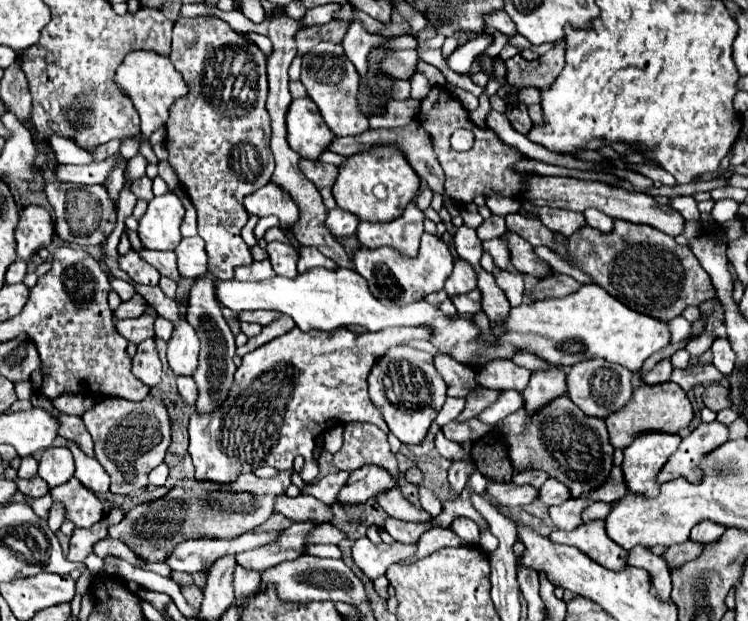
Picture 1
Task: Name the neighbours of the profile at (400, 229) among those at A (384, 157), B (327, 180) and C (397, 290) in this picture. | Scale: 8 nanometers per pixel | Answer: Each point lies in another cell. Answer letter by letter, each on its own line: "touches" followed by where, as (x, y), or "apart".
A: touches (390, 220)
B: apart
C: touches (397, 249)

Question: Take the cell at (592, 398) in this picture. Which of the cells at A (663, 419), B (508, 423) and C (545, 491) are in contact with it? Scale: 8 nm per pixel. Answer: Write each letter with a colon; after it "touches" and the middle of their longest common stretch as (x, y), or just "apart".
A: touches (623, 405)
B: touches (581, 408)
C: apart

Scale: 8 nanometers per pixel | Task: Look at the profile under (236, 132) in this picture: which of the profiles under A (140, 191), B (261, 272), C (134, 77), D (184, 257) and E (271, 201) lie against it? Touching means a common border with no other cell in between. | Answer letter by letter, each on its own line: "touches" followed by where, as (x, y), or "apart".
A: apart
B: touches (238, 266)
C: touches (186, 87)
D: touches (205, 250)
E: touches (250, 194)

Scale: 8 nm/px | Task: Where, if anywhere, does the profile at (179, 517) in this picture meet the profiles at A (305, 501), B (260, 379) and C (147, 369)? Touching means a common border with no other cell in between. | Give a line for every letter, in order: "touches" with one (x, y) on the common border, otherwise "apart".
A: touches (273, 500)
B: touches (223, 482)
C: apart

